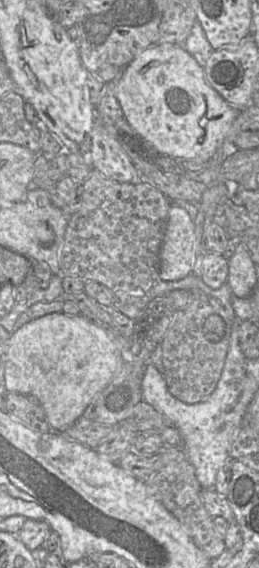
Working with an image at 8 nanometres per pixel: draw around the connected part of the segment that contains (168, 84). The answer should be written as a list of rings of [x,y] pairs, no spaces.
[[[154,44],[144,49],[131,63],[129,63],[117,78],[116,97],[122,108],[127,123],[149,142],[160,154],[175,158],[176,160],[189,159],[189,161],[209,161],[221,145],[227,140],[228,132],[241,109],[233,108],[211,85],[207,82],[203,67],[185,50],[183,46],[174,44]]]

